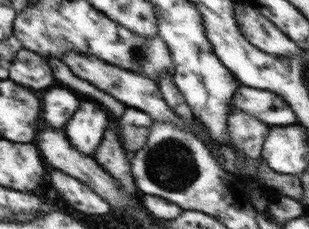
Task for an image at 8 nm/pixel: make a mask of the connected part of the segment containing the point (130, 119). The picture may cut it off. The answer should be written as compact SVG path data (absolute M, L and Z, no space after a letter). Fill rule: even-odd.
M127 108L121 123L117 125L121 146L128 154L140 151L147 142L147 137L154 120L140 109Z

